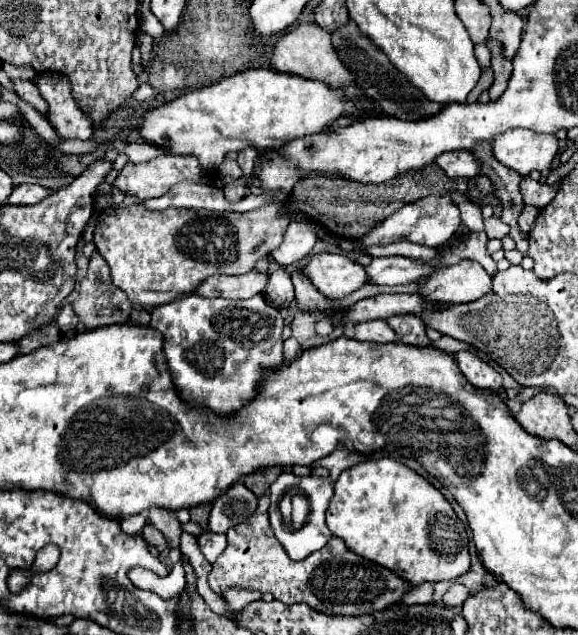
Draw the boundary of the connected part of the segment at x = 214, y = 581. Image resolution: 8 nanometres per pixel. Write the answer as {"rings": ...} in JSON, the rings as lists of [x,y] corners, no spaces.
{"rings":[[[263,495],[263,497],[259,497],[257,511],[247,519],[247,523],[239,523],[237,527],[231,527],[227,531],[227,549],[223,551],[223,555],[219,555],[219,559],[213,563],[213,569],[209,573],[209,585],[215,593],[223,595],[229,587],[239,585],[239,587],[255,589],[255,591],[261,591],[261,593],[269,591],[269,593],[273,593],[273,597],[277,601],[281,601],[285,605],[307,603],[311,609],[315,609],[319,613],[325,613],[325,615],[353,615],[353,617],[359,617],[359,615],[369,615],[369,613],[377,613],[377,611],[387,609],[389,605],[397,603],[411,589],[405,581],[401,581],[401,577],[397,577],[389,569],[385,569],[385,567],[381,567],[373,561],[367,561],[367,559],[355,555],[353,551],[349,551],[347,545],[339,537],[333,537],[323,549],[311,553],[307,559],[303,559],[299,563],[289,561],[285,549],[275,539],[273,529],[269,527],[267,509],[269,509],[269,497]]]}

